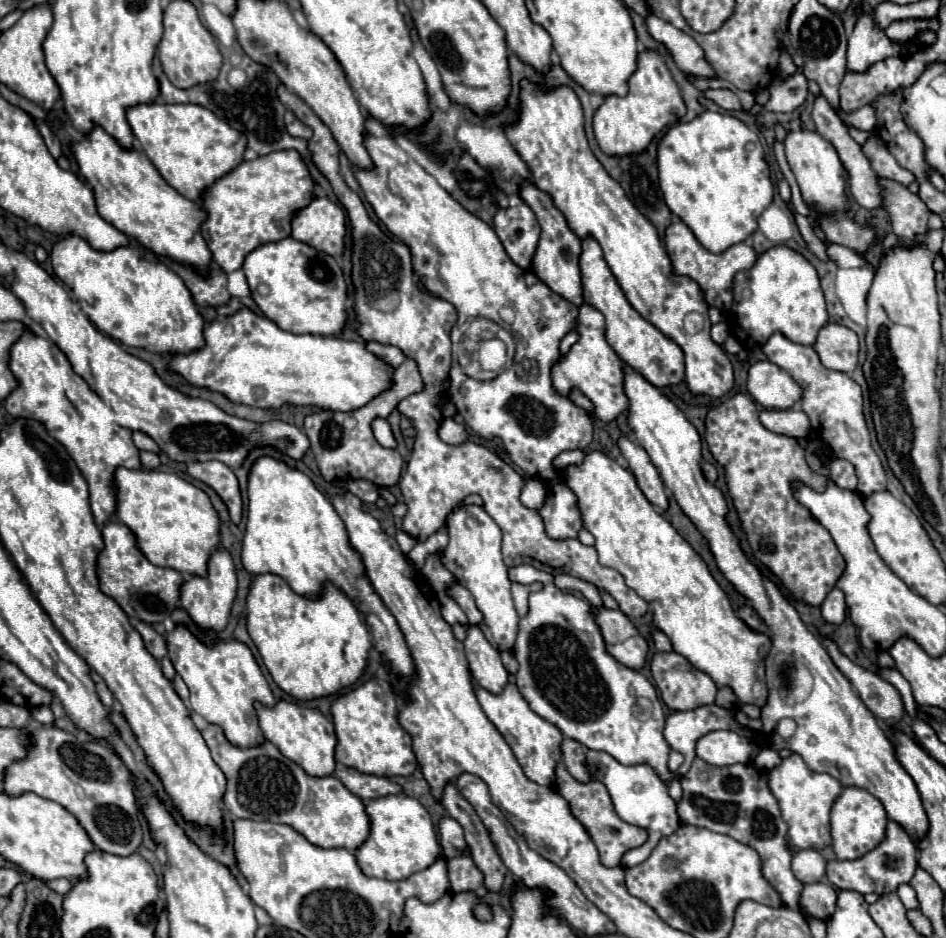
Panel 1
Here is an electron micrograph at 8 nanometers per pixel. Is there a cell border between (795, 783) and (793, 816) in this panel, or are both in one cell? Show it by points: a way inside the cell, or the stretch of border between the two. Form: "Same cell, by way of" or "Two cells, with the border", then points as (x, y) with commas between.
Same cell, by way of (795, 815)

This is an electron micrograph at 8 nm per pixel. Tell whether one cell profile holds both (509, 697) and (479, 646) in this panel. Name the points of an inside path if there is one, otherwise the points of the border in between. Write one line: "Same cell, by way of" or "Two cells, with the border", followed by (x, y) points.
Two cells, with the border (471, 677), (474, 677), (482, 688), (486, 688), (486, 690), (494, 694), (502, 692), (506, 684), (509, 683)

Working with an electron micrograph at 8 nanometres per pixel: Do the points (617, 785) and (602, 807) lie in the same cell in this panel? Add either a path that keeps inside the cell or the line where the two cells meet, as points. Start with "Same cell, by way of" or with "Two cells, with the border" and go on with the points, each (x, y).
Two cells, with the border (591, 779), (600, 780), (606, 786), (618, 816), (628, 824), (635, 824), (645, 828), (649, 834), (647, 839)

